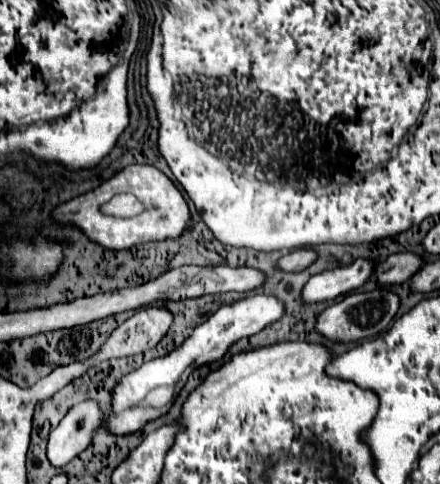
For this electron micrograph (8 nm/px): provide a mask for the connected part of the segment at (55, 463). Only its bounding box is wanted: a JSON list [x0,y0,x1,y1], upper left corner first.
[46,401,104,467]

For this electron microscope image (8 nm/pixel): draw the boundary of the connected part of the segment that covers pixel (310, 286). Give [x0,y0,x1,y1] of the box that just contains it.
[302,259,374,303]

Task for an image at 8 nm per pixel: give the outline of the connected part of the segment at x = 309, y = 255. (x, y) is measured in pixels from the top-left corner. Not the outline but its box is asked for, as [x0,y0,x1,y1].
[276,249,316,273]

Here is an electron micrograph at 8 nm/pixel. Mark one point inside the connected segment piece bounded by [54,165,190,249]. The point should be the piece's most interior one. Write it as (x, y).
(165, 216)

